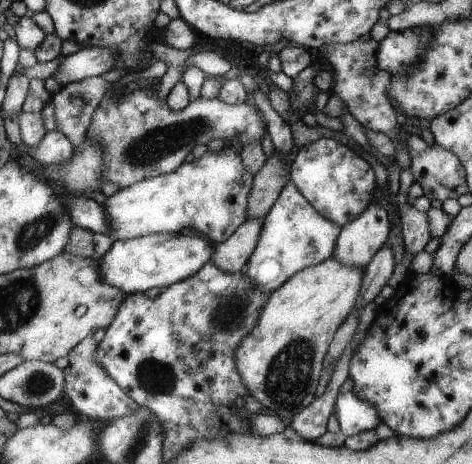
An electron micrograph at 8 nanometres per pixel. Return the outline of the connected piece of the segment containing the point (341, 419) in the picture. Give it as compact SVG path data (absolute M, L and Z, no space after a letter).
M353 391L338 392L334 411L344 437L374 430L381 420L379 410L368 400L361 400Z

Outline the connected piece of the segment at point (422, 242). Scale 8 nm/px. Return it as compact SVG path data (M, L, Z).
M411 167L401 170L400 180L397 202L402 224L402 238L406 245L405 251L417 255L425 250L426 245L433 238L432 232L430 232L430 220L426 212L416 210L406 200L407 185L415 182Z

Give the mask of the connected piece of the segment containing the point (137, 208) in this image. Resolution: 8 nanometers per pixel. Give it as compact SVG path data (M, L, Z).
M225 147L217 152L208 150L200 159L180 164L175 172L140 180L140 183L112 194L103 204L108 217L111 218L111 240L129 240L155 233L175 234L180 233L183 228L194 228L202 237L206 236L214 246L224 243L248 220L247 208L253 187L254 174L244 165L242 156L236 154L233 147Z

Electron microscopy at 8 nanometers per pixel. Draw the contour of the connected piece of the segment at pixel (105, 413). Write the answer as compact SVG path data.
M90 336L82 340L69 352L67 357L70 364L63 370L65 375L63 395L70 398L72 409L78 412L79 416L103 422L116 420L116 418L124 418L124 416L136 412L138 404L132 400L130 394L96 360L95 352L98 350L98 347L99 343L94 340L93 336Z

